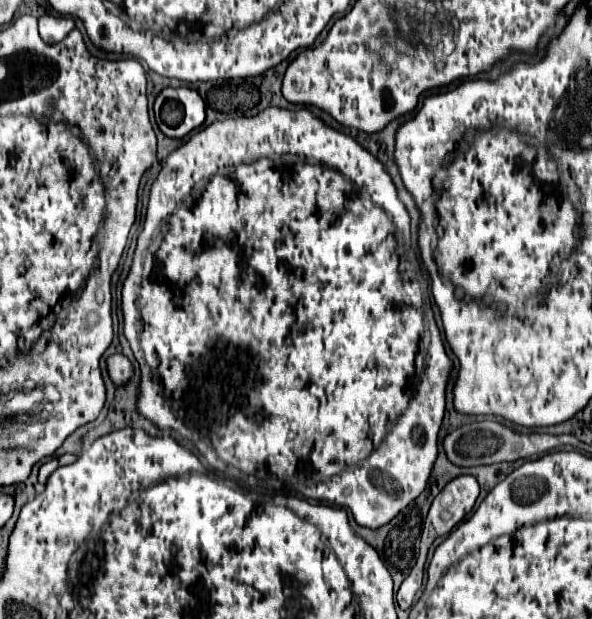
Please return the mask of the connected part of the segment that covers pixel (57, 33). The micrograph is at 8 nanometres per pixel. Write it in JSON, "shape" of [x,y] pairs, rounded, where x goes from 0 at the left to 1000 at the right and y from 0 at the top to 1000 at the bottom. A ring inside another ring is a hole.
{"shape":[[[68,26],[68,58],[78,71],[101,68],[118,48],[125,48],[125,32],[115,26]]]}

